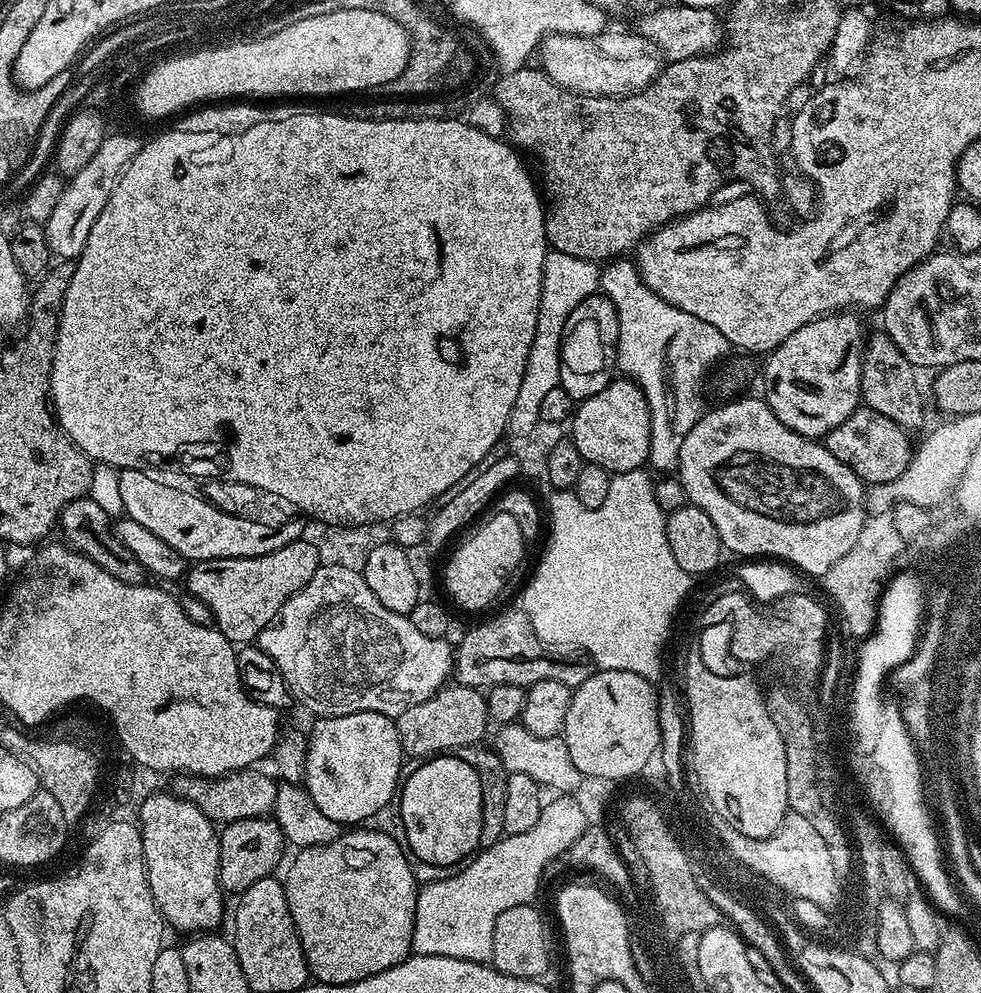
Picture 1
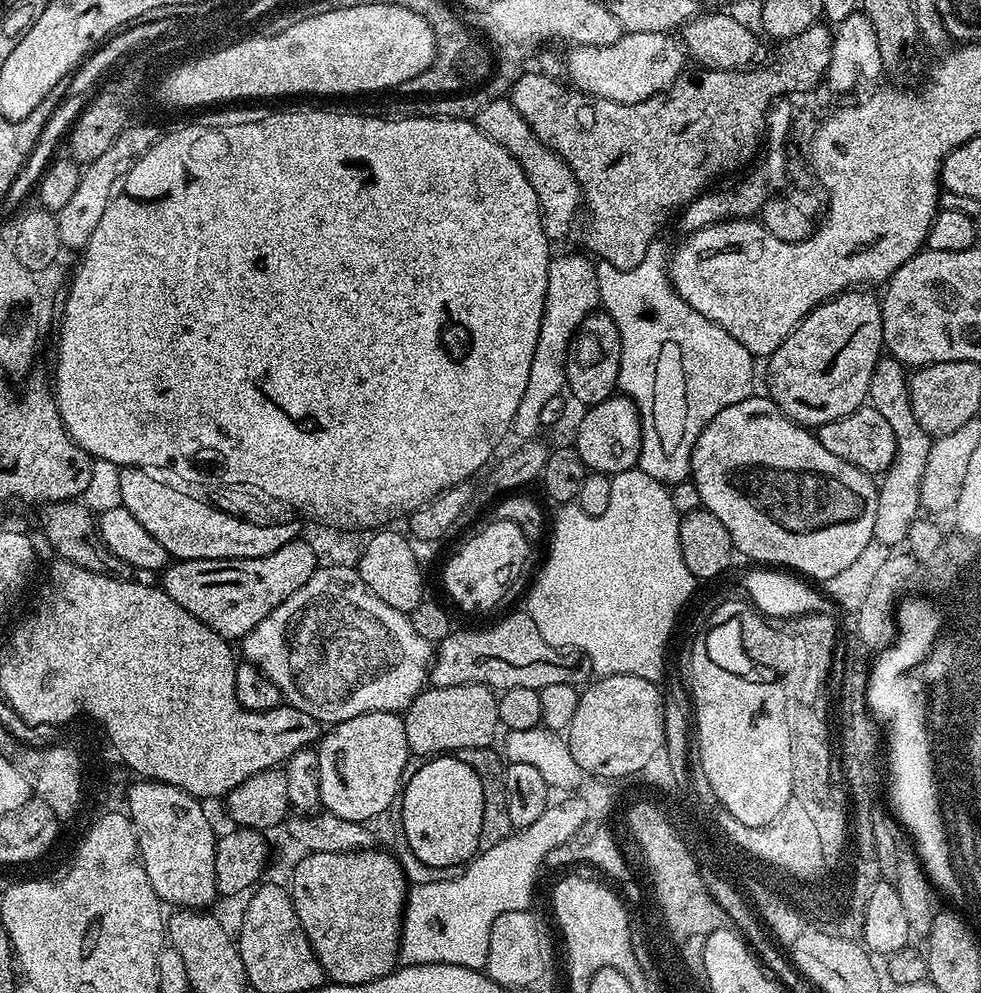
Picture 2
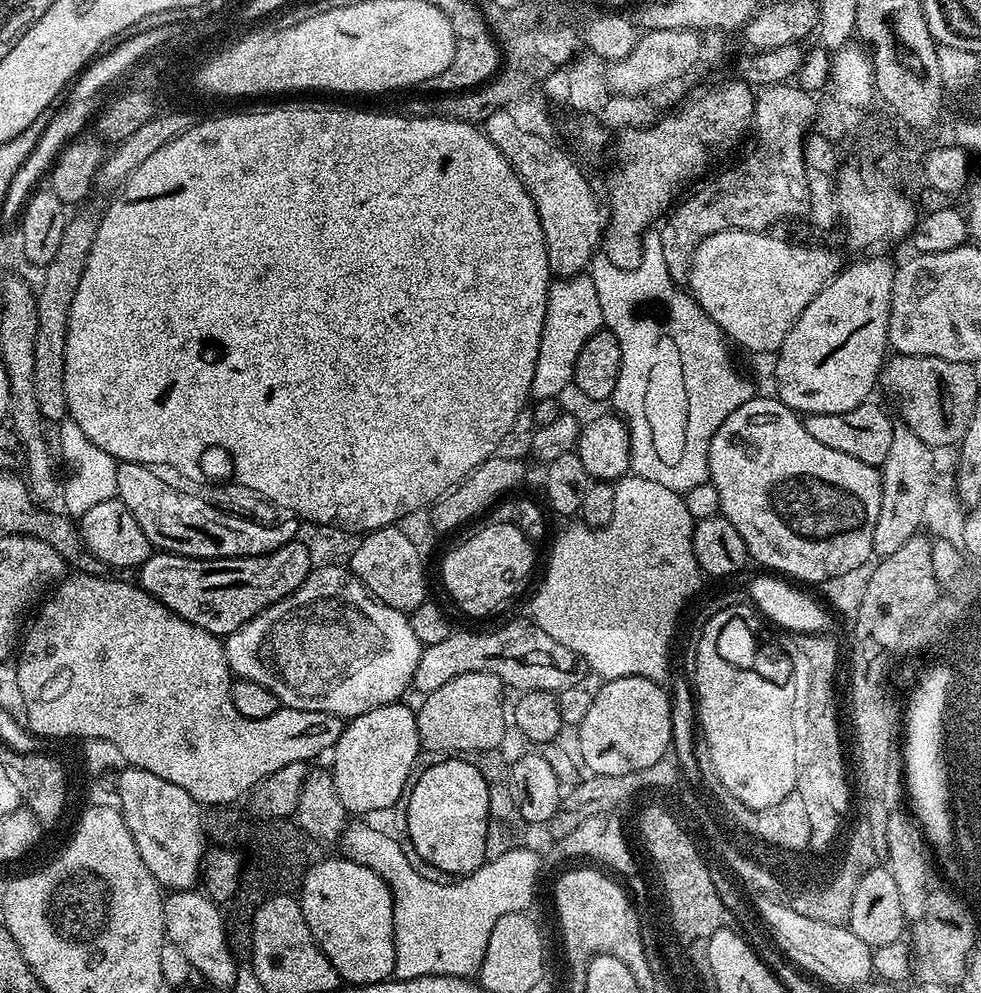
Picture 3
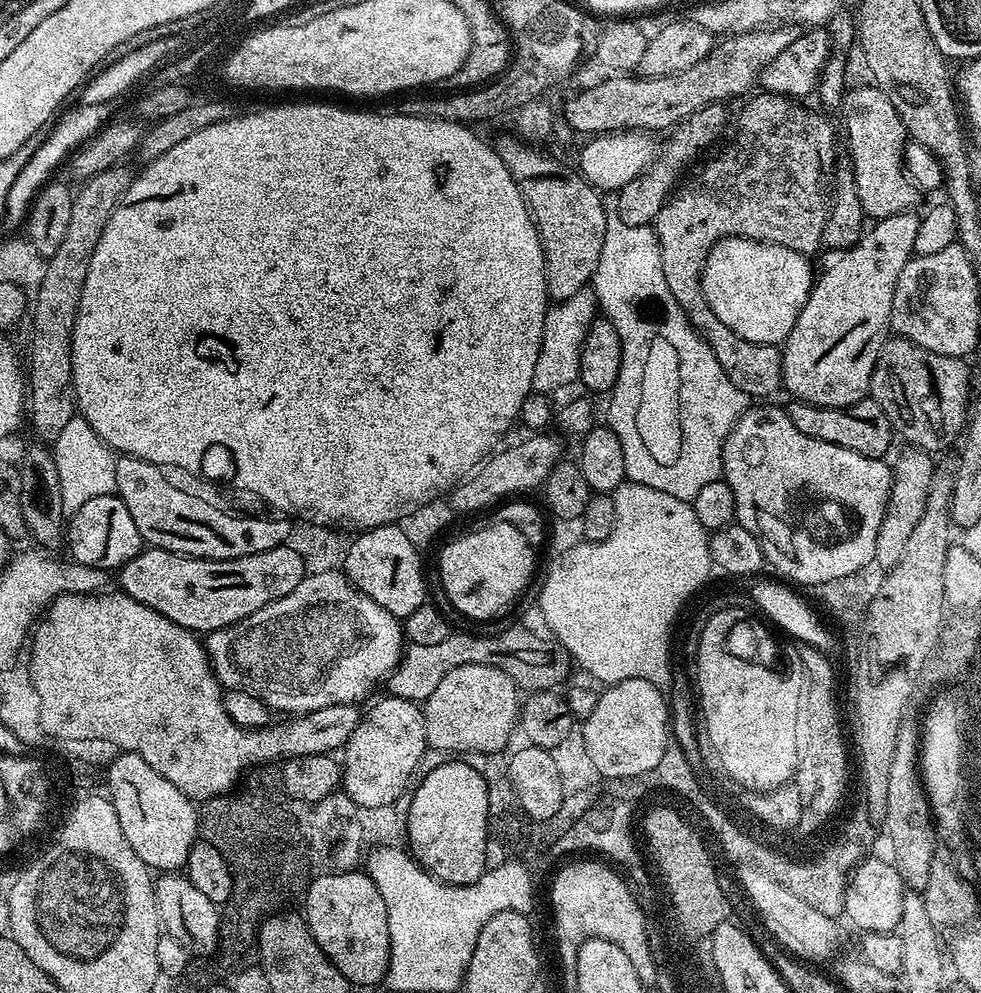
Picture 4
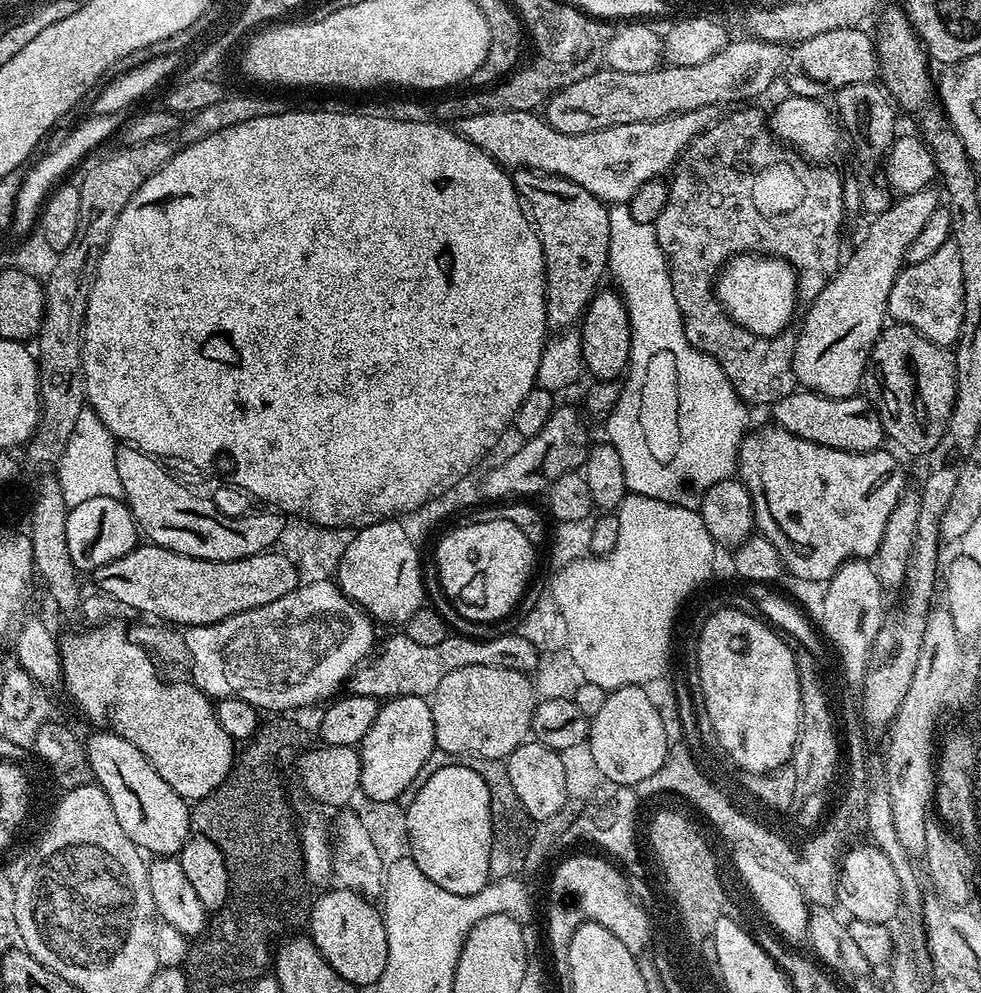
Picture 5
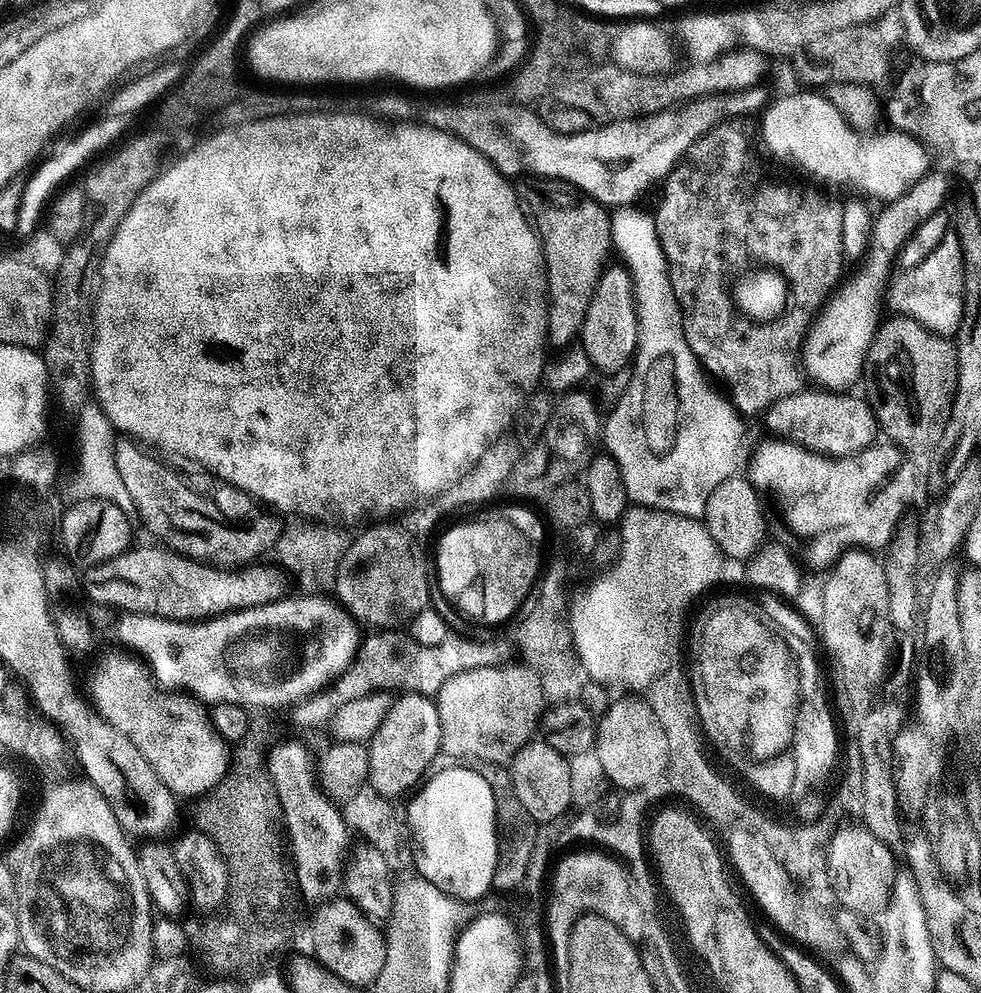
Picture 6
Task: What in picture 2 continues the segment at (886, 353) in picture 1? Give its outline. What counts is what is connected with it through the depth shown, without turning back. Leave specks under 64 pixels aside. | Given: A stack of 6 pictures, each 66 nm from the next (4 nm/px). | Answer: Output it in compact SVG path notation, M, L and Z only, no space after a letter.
M881 358L876 364L874 374L870 378L870 390L867 403L890 425L896 443L896 453L892 465L883 473L876 493L876 513L874 514L873 541L885 548L895 549L908 539L908 532L921 515L920 486L923 482L923 472L926 470L927 458L933 443L933 437L928 435L922 426L918 426L918 418L914 418L914 410L908 397L909 373L905 365L895 358Z

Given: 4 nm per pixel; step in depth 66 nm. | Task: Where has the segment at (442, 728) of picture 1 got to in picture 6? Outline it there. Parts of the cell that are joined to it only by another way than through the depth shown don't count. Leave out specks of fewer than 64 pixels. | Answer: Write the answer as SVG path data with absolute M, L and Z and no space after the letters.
M527 663L490 664L478 670L466 670L462 674L454 674L454 678L446 678L442 690L434 699L438 716L442 722L443 755L453 756L456 762L481 760L491 764L507 765L526 746L528 741L537 735L546 711L546 684L541 673Z

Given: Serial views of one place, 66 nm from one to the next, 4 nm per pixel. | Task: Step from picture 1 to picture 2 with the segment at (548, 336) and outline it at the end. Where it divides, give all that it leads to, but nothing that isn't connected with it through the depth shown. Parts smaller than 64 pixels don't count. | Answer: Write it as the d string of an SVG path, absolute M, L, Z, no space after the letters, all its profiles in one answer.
M553 255L549 259L546 302L542 326L538 330L538 346L534 346L534 362L530 362L526 394L522 394L522 402L518 402L518 414L514 414L516 432L521 435L529 434L534 428L542 428L540 419L546 402L561 395L568 383L568 362L576 331L589 314L601 307L596 264L587 255L584 256Z

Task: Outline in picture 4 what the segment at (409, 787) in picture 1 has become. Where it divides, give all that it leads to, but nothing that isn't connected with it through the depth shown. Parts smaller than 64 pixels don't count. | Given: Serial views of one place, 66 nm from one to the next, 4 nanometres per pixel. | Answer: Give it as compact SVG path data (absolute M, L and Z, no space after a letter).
M458 758L452 760L449 764L440 764L437 768L432 768L424 776L424 781L416 788L416 793L412 796L412 801L406 805L406 815L408 817L408 845L413 856L416 858L416 863L421 868L425 868L430 875L441 880L443 884L469 884L474 882L488 868L486 862L486 834L488 833L488 807L486 806L486 782L482 782L482 778L478 774L478 770L470 770L470 766L466 766Z

